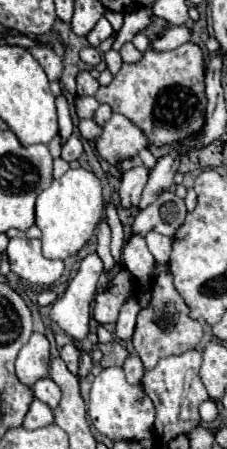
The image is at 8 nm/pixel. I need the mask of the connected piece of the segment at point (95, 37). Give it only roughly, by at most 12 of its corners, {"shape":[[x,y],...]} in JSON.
{"shape":[[100,18],[86,36],[90,46],[98,48],[102,40],[112,36],[112,26]]}

